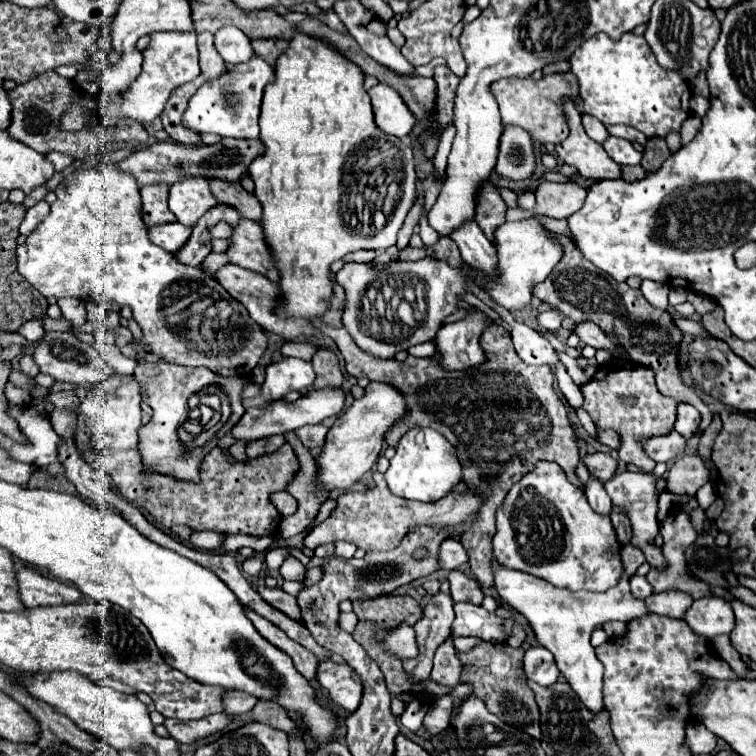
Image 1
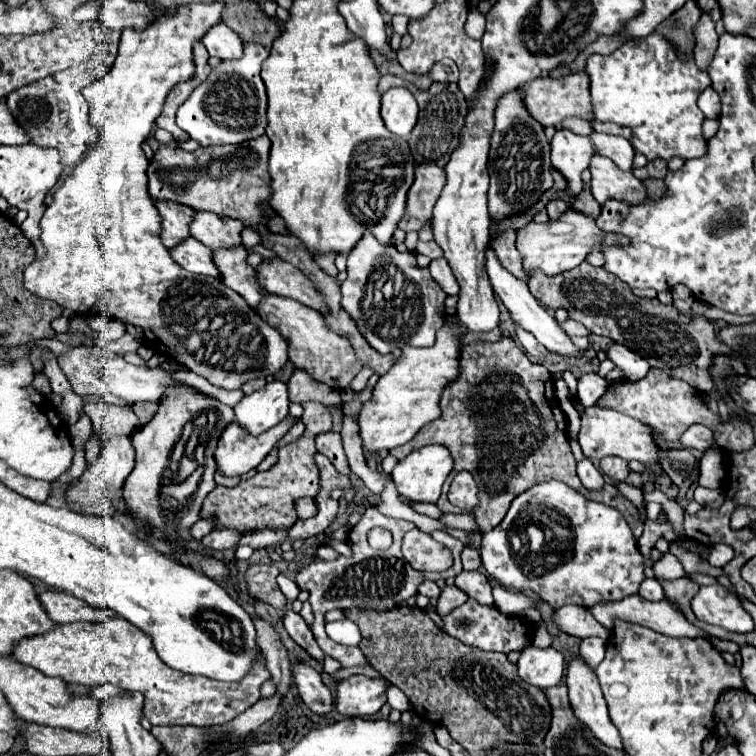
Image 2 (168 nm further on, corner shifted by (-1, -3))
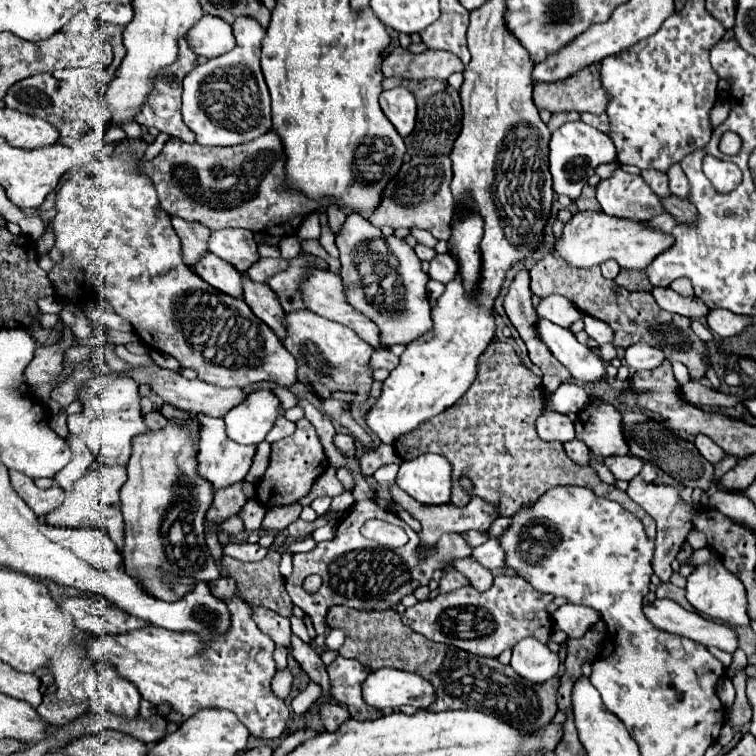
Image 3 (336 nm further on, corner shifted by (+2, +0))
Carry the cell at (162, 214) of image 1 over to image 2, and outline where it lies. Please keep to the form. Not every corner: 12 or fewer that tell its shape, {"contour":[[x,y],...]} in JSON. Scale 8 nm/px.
{"contour":[[155,199],[165,247],[189,237],[189,207]]}

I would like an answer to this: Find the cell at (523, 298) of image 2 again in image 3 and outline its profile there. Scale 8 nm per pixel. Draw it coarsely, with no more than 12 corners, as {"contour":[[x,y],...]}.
{"contour":[[544,318],[538,332],[580,382],[608,378],[606,364],[568,328]]}

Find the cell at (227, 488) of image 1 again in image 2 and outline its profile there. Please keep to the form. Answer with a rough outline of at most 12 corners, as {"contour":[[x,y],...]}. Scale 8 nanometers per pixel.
{"contour":[[303,403],[305,435],[235,487],[217,485],[201,519],[241,535],[287,529],[317,493],[315,435],[331,407]]}

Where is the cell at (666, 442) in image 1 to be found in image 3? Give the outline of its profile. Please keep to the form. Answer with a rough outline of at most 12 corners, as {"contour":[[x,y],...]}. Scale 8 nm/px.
{"contour":[[590,404],[576,438],[596,456],[628,454],[620,412]]}

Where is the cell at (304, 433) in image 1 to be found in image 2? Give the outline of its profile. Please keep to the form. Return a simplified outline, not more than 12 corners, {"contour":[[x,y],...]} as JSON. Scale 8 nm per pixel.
{"contour":[[335,431],[319,433],[315,447],[331,459],[343,475],[349,475],[341,435]]}

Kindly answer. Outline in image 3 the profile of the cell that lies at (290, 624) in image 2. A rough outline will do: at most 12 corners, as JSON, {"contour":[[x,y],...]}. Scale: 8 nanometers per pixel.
{"contour":[[292,636],[292,656],[328,698],[326,666],[320,656]]}

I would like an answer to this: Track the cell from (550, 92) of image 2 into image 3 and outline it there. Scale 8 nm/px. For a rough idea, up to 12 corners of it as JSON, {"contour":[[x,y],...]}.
{"contour":[[592,64],[562,82],[534,86],[550,112],[602,114],[608,92]]}

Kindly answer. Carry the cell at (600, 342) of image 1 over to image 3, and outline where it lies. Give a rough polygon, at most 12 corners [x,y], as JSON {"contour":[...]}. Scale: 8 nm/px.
{"contour":[[648,342],[626,348],[624,364],[632,372],[654,370],[666,356]]}

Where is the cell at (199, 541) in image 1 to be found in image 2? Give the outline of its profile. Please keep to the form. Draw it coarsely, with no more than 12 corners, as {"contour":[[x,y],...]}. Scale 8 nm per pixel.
{"contour":[[213,529],[201,539],[209,549],[233,549],[241,539],[239,531]]}

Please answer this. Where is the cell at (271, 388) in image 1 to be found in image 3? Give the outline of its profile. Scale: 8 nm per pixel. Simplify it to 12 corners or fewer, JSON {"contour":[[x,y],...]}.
{"contour":[[270,390],[250,394],[226,416],[236,444],[260,444],[278,418]]}

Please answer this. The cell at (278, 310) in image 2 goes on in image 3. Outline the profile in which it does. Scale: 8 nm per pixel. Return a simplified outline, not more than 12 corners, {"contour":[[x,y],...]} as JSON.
{"contour":[[310,310],[284,346],[318,398],[366,404],[374,348]]}

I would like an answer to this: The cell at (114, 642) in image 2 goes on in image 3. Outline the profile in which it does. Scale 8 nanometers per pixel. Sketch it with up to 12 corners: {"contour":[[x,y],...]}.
{"contour":[[224,598],[226,634],[158,626],[92,636],[150,704],[182,724],[234,712],[274,740],[290,716],[274,696],[274,642],[244,600]]}

